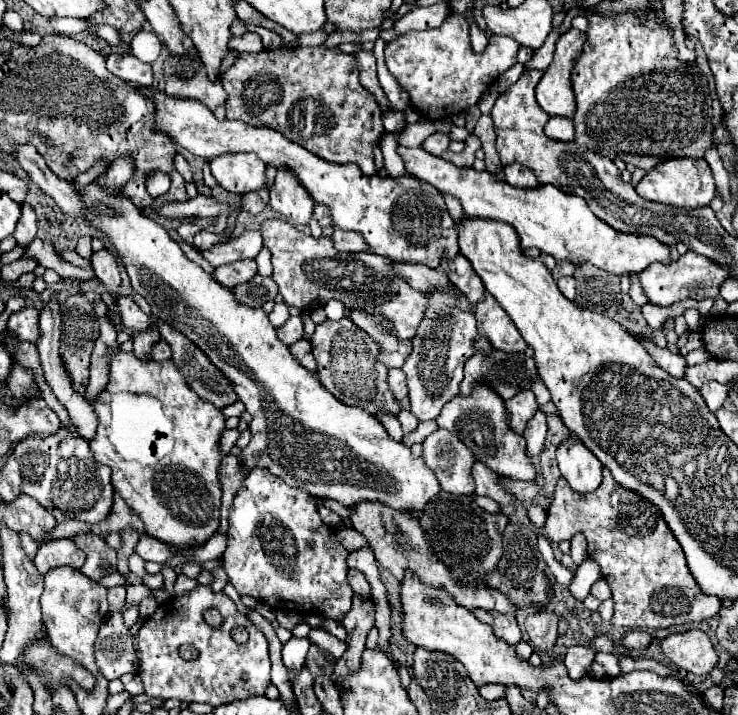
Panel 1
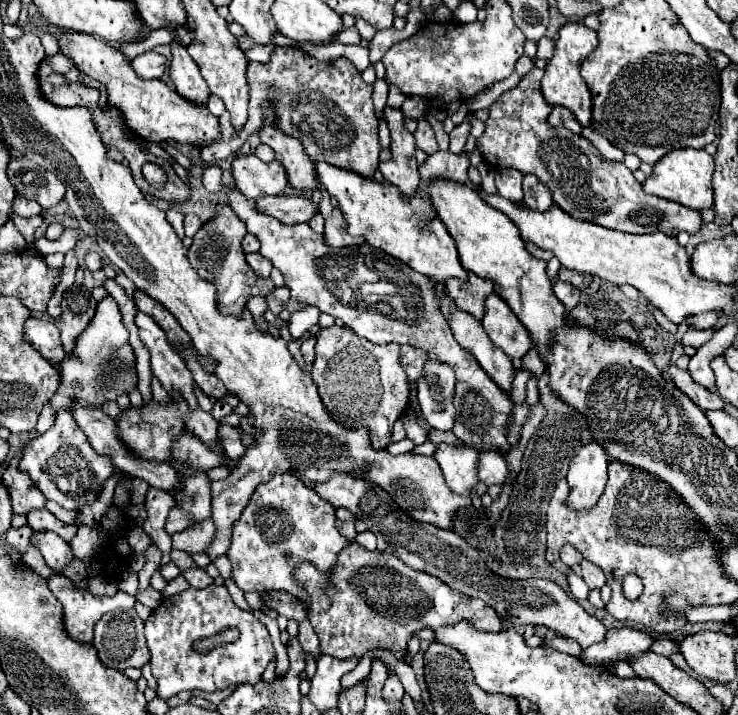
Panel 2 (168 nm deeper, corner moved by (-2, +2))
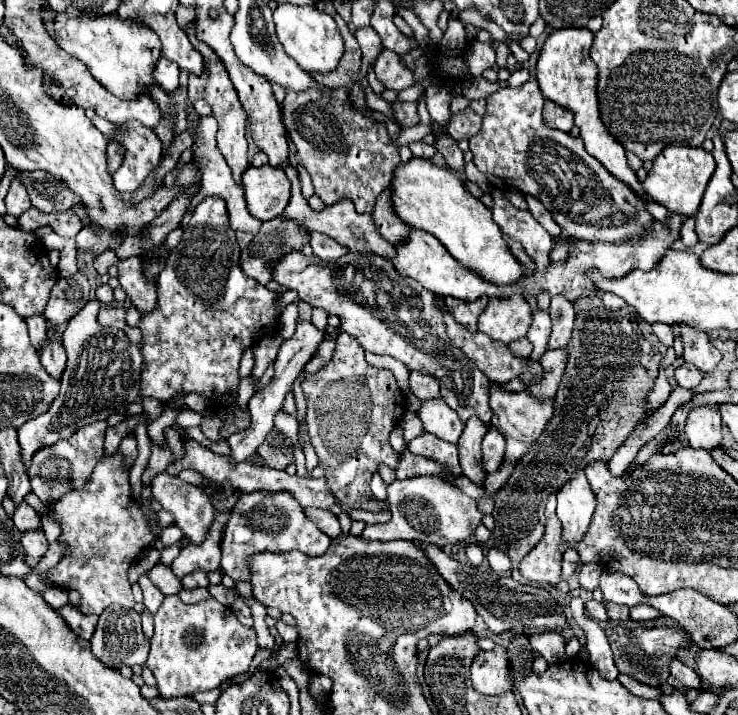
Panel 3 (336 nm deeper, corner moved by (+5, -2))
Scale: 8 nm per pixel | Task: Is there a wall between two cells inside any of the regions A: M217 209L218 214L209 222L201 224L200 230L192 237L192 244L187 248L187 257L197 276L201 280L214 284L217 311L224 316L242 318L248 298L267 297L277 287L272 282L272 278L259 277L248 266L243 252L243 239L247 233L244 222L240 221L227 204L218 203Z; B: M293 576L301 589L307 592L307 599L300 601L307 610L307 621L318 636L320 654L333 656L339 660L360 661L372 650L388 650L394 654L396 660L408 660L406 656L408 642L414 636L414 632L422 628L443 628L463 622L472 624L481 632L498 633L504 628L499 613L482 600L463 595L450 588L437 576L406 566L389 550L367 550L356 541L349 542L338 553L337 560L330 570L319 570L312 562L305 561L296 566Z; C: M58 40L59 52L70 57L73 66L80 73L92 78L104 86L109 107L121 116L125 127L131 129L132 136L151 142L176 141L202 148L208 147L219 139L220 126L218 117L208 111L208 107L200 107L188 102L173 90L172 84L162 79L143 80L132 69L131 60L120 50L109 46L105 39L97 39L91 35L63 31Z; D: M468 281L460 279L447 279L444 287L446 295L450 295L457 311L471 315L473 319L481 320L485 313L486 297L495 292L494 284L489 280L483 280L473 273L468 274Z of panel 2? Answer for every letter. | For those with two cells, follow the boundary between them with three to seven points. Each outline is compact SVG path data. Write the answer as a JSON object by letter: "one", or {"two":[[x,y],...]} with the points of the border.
{"A":"one","B":"one","C":"one","D":"one"}

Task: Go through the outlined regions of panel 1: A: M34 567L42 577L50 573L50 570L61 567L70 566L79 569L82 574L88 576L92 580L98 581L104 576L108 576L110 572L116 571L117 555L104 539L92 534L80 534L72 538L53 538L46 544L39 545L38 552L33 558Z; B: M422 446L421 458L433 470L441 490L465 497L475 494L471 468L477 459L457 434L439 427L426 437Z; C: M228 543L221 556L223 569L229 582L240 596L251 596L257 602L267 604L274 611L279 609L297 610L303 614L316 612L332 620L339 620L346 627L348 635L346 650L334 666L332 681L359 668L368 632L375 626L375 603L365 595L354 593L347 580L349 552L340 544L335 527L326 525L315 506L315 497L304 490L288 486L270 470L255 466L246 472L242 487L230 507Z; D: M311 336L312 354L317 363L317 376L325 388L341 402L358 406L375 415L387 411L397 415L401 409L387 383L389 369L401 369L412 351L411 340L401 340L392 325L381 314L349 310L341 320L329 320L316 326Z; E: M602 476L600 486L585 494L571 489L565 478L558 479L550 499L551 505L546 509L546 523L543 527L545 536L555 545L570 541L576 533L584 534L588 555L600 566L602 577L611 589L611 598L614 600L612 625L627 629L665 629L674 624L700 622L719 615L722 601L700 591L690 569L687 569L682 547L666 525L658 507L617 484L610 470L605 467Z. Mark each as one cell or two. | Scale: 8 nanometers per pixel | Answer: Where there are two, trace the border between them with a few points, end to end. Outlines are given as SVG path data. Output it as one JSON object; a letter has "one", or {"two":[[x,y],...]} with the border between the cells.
{"A":{"two":[[72,538],[85,553],[85,559],[79,569]]},"B":"one","C":{"two":[[354,593],[349,610],[340,620]]},"D":{"two":[[346,314],[378,346],[377,359],[388,369]]},"E":"one"}

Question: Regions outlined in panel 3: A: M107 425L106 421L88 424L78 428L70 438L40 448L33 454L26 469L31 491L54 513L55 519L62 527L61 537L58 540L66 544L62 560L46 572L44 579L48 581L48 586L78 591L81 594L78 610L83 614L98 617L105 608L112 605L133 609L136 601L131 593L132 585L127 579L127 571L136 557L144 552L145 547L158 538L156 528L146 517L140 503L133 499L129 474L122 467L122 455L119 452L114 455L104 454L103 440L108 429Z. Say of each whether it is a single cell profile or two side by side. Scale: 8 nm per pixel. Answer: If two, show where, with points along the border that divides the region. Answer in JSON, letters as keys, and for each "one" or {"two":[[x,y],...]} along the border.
{"A":{"two":[[105,454],[94,465],[89,474],[89,480],[84,486],[70,489],[49,507]]}}

